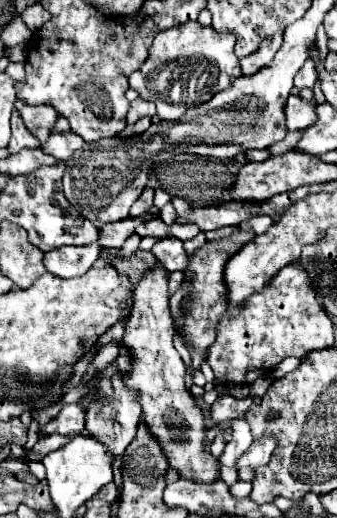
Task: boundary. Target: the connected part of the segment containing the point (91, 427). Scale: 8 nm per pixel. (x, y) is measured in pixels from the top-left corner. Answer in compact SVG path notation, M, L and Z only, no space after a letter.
M121 373L111 377L111 387L113 387L113 397L111 399L95 399L95 403L91 403L91 407L87 409L85 429L95 439L99 439L107 447L111 447L111 451L115 453L115 463L113 463L115 465L115 483L121 489L121 457L123 457L127 445L131 443L131 439L135 437L139 417L141 417L141 407L139 407L139 391L135 391L133 387L127 387Z

